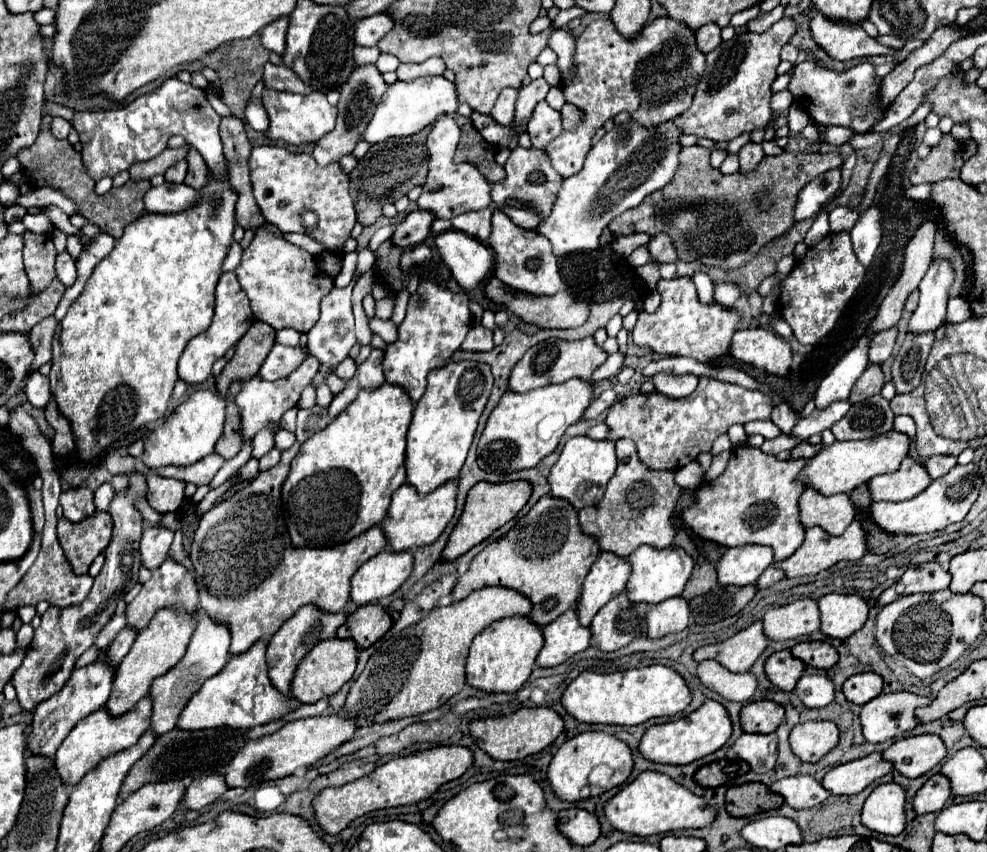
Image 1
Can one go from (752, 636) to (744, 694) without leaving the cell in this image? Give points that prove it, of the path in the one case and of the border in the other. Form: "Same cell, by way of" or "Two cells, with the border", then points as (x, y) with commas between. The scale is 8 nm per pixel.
Two cells, with the border (697, 663), (710, 659), (716, 660), (718, 664), (723, 665), (730, 672), (744, 673), (750, 671)

